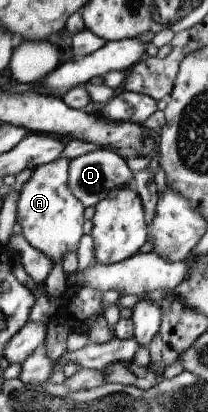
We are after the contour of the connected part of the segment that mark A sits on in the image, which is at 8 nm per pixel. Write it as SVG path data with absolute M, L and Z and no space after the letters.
M59 157L32 168L16 197L16 221L21 226L20 235L33 249L49 258L51 267L54 263L61 263L67 253L76 251L82 236L84 207L67 187L68 163L67 158Z

